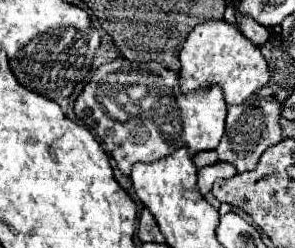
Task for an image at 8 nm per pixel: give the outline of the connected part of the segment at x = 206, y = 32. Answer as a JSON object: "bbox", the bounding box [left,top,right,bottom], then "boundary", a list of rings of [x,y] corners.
{"bbox":[178,21,270,105],"boundary":[[[206,21],[194,27],[194,31],[188,35],[186,43],[180,49],[178,59],[182,65],[178,71],[180,75],[178,89],[182,93],[218,85],[228,105],[242,105],[250,95],[260,91],[270,79],[270,71],[260,49],[252,47],[252,43],[226,21]]]}

